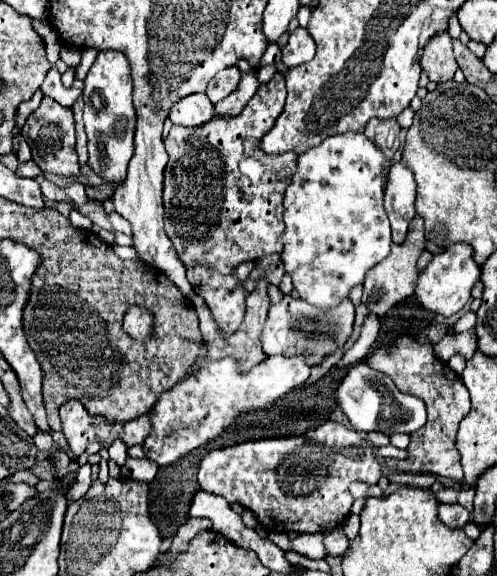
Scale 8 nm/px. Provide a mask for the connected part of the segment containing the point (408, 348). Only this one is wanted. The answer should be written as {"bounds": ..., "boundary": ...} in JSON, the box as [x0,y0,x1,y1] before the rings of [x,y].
{"bounds":[367,337,471,485],"boundary":[[[399,337],[393,343],[393,347],[389,347],[387,351],[383,351],[383,349],[377,351],[375,355],[371,355],[371,359],[367,359],[367,363],[373,369],[377,369],[379,373],[391,377],[395,387],[401,393],[409,393],[409,395],[423,399],[427,405],[427,415],[429,415],[425,427],[411,433],[411,443],[407,447],[409,457],[403,461],[387,459],[385,465],[389,469],[397,469],[397,471],[405,471],[405,473],[447,477],[461,485],[463,469],[459,463],[459,451],[455,449],[455,437],[457,437],[459,423],[469,413],[471,401],[467,395],[467,387],[463,387],[463,381],[459,379],[459,375],[453,373],[447,363],[443,363],[441,359],[435,357],[433,345],[417,343],[409,337]]]}

